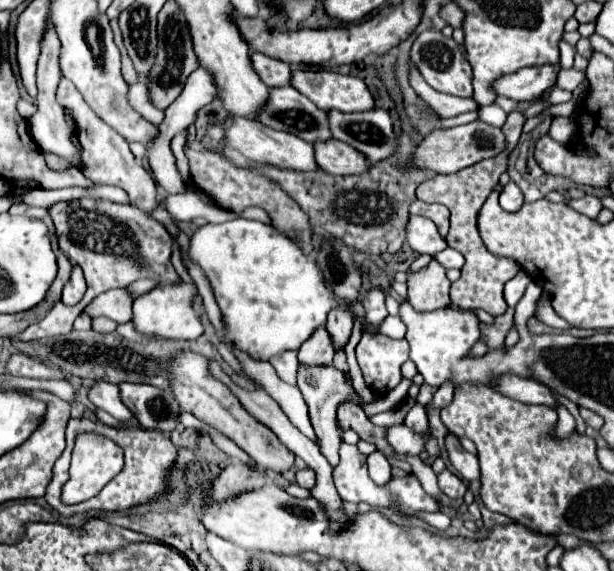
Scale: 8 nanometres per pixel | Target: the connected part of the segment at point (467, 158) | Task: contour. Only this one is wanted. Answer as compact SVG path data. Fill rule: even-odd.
M476 120L472 124L448 128L448 130L432 130L416 148L414 148L414 158L412 166L432 170L436 174L454 174L462 168L468 168L484 158L498 156L504 150L504 134L500 128L488 126L482 120Z

